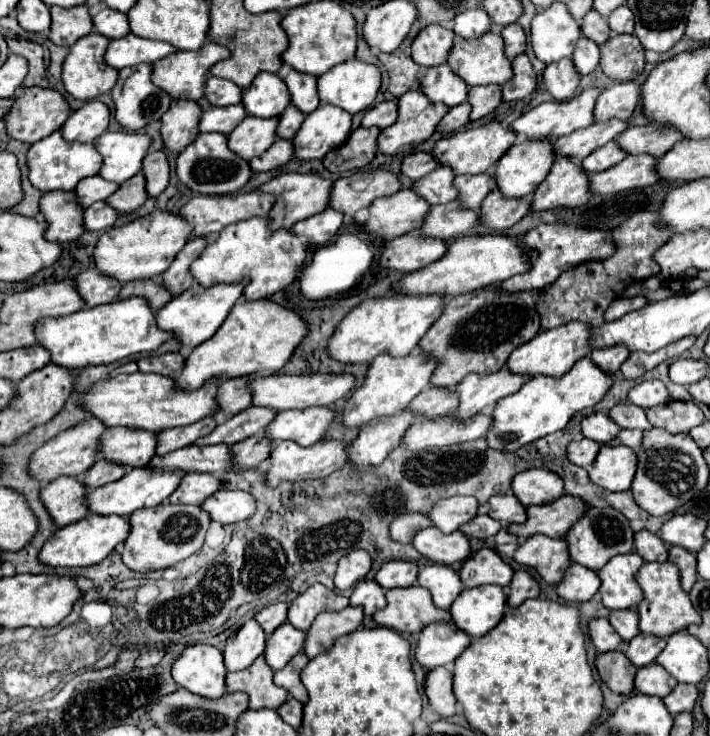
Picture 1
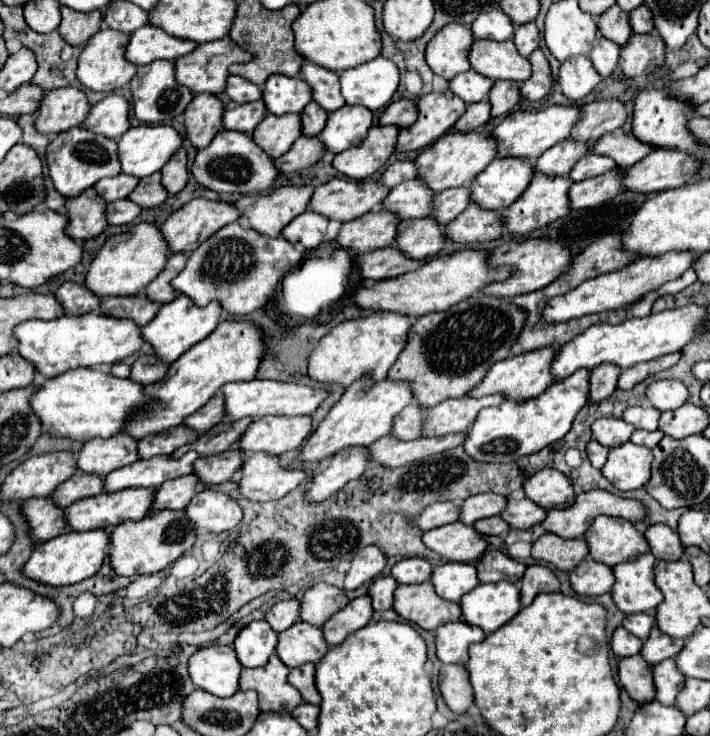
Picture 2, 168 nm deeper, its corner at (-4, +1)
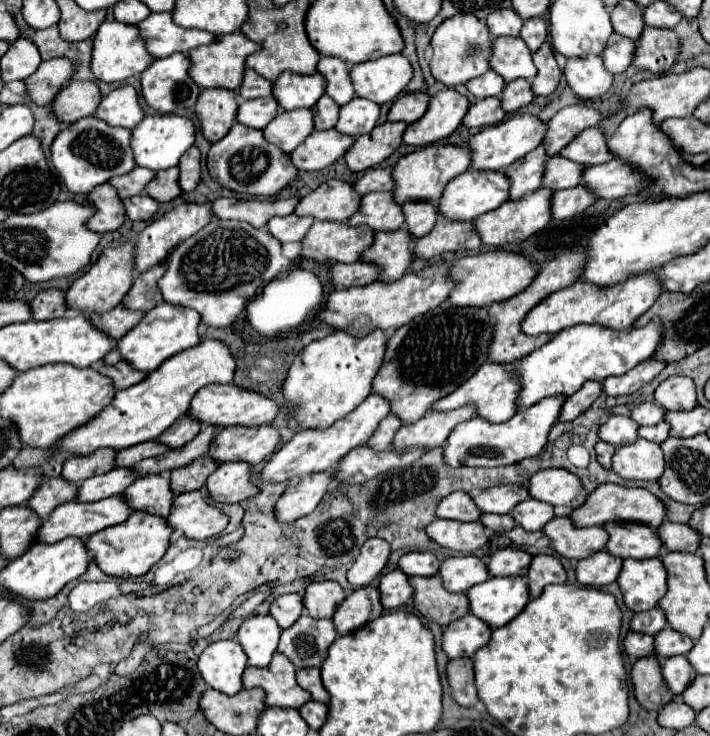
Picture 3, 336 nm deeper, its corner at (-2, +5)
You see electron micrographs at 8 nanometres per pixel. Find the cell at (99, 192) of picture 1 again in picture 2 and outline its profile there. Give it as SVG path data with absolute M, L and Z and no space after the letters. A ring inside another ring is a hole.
M119 174L117 178L103 178L101 182L97 182L95 190L97 194L101 194L101 198L105 198L107 202L113 202L113 200L127 198L137 184L139 184L139 178L129 174Z

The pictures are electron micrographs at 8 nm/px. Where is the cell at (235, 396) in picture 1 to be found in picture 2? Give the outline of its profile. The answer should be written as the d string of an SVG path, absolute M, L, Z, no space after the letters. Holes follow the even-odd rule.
M213 396L197 414L191 414L183 420L183 426L195 430L197 434L205 434L211 430L217 422L221 422L225 416L225 410L221 410L221 396Z

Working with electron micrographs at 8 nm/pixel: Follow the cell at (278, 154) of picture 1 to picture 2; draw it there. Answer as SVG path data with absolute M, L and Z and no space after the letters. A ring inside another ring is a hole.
M301 136L295 144L293 150L289 150L289 154L283 154L281 158L275 160L275 166L281 172L297 172L309 166L315 166L325 154L325 146L319 138L311 138L311 136Z

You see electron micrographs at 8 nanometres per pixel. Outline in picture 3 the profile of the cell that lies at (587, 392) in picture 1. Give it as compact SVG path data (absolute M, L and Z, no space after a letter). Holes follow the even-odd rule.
M543 398L539 406L529 406L527 410L517 410L517 414L501 424L483 422L483 418L471 418L455 426L443 448L443 458L447 464L455 466L507 466L523 458L537 456L547 444L549 432L557 422L565 398Z

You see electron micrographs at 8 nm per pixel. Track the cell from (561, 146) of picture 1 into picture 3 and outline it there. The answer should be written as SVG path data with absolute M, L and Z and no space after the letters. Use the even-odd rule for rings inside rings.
M541 144L539 148L535 148L531 154L527 154L525 158L521 158L519 162L507 166L505 174L511 180L511 198L517 200L533 190L537 190L543 184L543 166L547 166L547 150Z

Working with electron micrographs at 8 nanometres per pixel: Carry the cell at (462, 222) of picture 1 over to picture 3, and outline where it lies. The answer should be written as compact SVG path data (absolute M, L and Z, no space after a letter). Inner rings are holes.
M399 228L391 234L375 234L375 240L369 250L365 250L363 260L377 264L383 270L381 280L395 280L405 274L409 264L413 262L413 238L407 230Z

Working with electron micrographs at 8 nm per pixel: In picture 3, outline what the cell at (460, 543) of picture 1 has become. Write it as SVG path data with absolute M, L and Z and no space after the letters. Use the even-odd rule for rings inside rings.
M433 520L427 526L427 536L439 546L473 554L487 544L485 526L481 522L457 522L457 520Z

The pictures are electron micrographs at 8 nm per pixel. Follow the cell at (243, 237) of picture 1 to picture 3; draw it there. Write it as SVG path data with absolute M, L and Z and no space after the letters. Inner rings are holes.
M213 218L195 236L181 242L167 258L167 272L159 280L165 302L195 308L207 326L231 326L247 302L273 278L291 268L281 252L281 242L267 230L259 230L247 222Z

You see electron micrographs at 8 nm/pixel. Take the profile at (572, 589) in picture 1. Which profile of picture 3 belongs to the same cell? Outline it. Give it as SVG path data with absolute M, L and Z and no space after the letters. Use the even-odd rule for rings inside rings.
M601 550L577 564L577 580L583 586L607 586L617 580L621 570L621 558L611 556L609 552Z

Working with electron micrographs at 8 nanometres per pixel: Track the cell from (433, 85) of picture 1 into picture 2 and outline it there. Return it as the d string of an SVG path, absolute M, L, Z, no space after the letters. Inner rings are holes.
M467 70L467 72L459 74L457 78L453 78L453 80L449 82L449 90L451 90L453 94L457 94L463 102L473 104L473 102L487 100L489 90L491 90L493 84L495 84L495 80L491 80L491 78L487 78L487 76L481 76L481 74L475 72L475 70Z

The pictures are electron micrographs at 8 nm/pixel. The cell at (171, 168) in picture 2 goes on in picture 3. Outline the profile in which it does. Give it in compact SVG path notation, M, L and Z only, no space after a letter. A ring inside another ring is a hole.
M191 146L191 150L187 150L187 154L183 154L183 158L179 160L179 186L183 192L191 192L201 176L201 164L199 164L199 148Z

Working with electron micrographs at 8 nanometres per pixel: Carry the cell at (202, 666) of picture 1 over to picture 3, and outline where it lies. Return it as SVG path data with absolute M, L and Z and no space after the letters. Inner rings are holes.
M219 640L203 650L197 668L211 688L237 694L243 688L241 674L247 668L247 656L235 640Z

